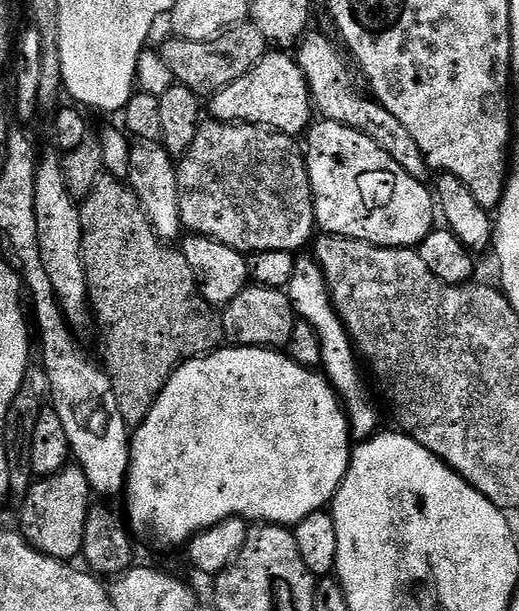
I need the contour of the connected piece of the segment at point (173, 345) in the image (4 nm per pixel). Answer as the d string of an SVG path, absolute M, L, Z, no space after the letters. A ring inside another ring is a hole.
M103 174L96 181L96 185L85 199L81 200L80 210L82 213L82 260L84 261L84 273L86 283L90 287L90 305L93 318L98 319L98 331L102 334L102 359L104 370L110 376L112 389L116 393L116 405L118 412L124 417L127 428L139 427L148 417L152 405L160 397L166 382L170 380L170 374L182 363L187 363L189 359L201 359L204 355L209 355L211 351L218 350L223 346L224 336L222 333L222 321L219 312L210 306L209 301L202 296L198 288L197 278L193 273L192 265L188 263L177 246L171 245L160 238L152 229L148 217L144 213L142 203L138 196L123 180L113 179L111 175Z

